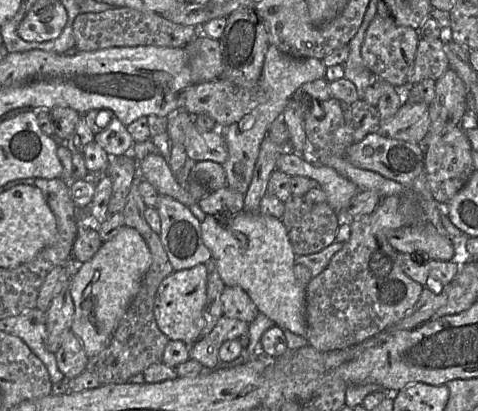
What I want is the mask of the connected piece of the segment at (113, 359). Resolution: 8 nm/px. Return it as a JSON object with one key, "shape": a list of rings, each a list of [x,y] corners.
{"shape":[[[142,175],[134,177],[126,204],[122,210],[125,226],[135,229],[145,240],[151,253],[152,263],[145,274],[138,293],[129,305],[107,347],[98,355],[88,358],[86,370],[92,372],[101,385],[125,384],[128,380],[155,363],[162,363],[163,353],[169,339],[160,331],[154,317],[153,305],[161,282],[174,272],[162,246],[160,236],[155,233],[144,218],[145,204],[139,192]]]}

